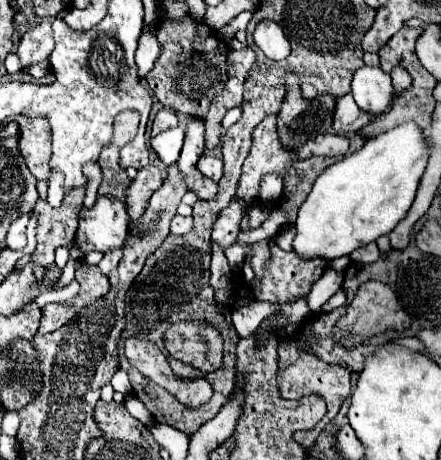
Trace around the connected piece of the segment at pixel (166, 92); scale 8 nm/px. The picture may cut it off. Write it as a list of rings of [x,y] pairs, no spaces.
[[[185,16],[181,20],[165,20],[157,32],[163,54],[155,62],[153,70],[145,76],[149,90],[157,96],[157,100],[173,108],[181,114],[193,114],[205,120],[207,110],[227,84],[227,50],[229,46],[217,36],[215,30],[207,28],[207,24],[193,22],[193,18]]]

